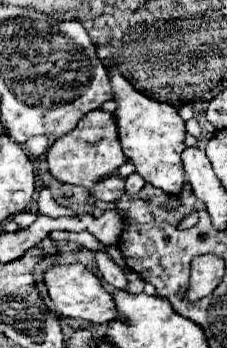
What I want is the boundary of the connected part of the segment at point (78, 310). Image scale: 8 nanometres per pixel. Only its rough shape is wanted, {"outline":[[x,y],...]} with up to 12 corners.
{"outline":[[83,264],[43,272],[55,312],[93,324],[121,318]]}

